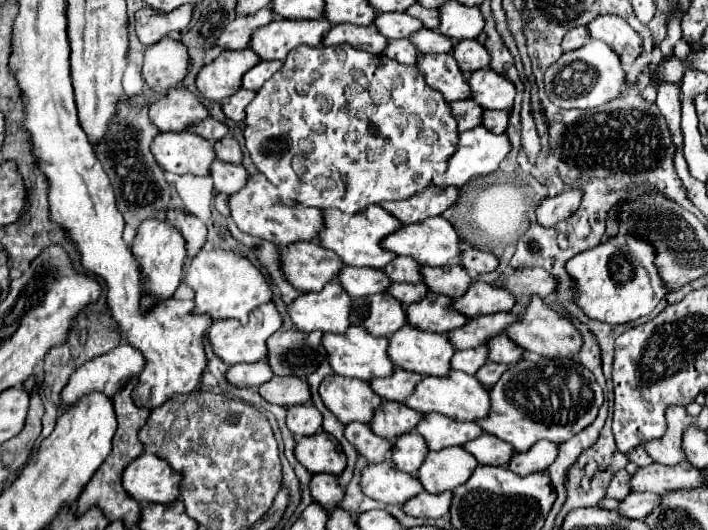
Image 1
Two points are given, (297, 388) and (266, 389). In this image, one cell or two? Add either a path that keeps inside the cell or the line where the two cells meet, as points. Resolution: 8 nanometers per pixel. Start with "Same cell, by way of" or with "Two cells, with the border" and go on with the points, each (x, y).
Same cell, by way of (281, 389)

